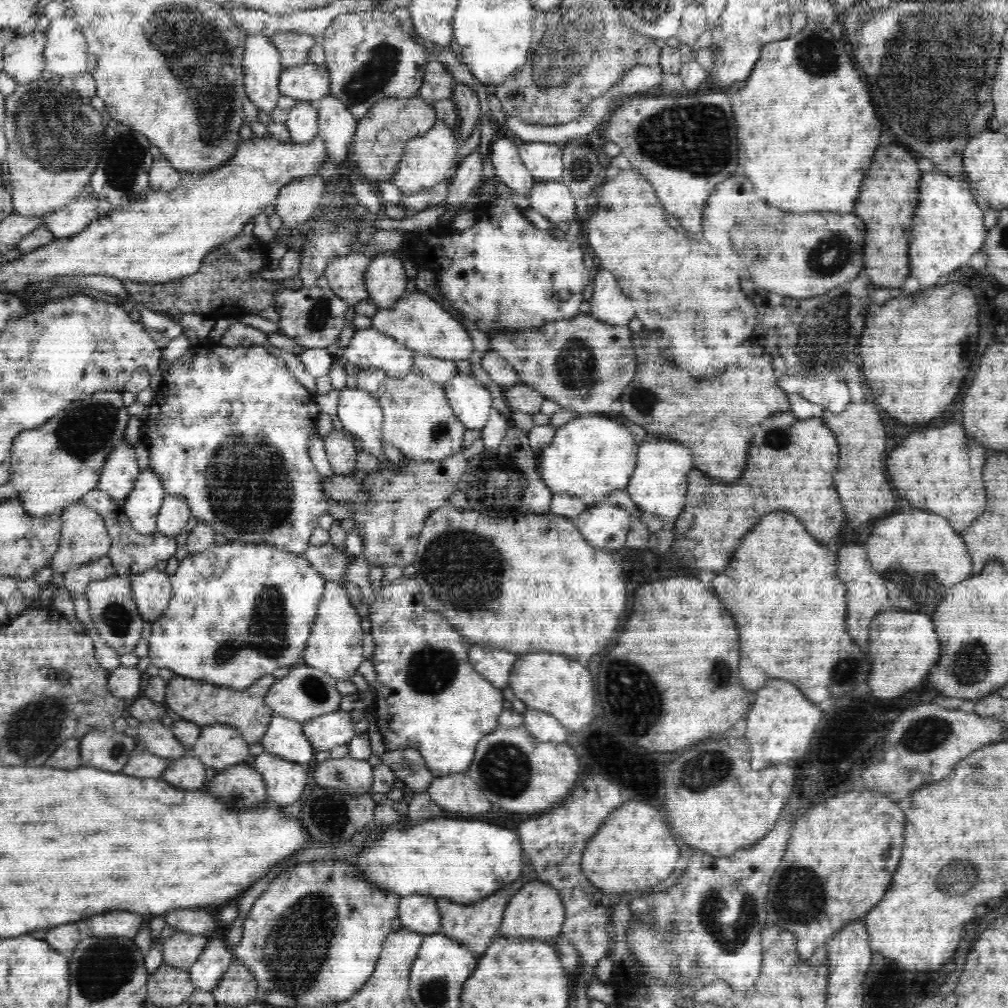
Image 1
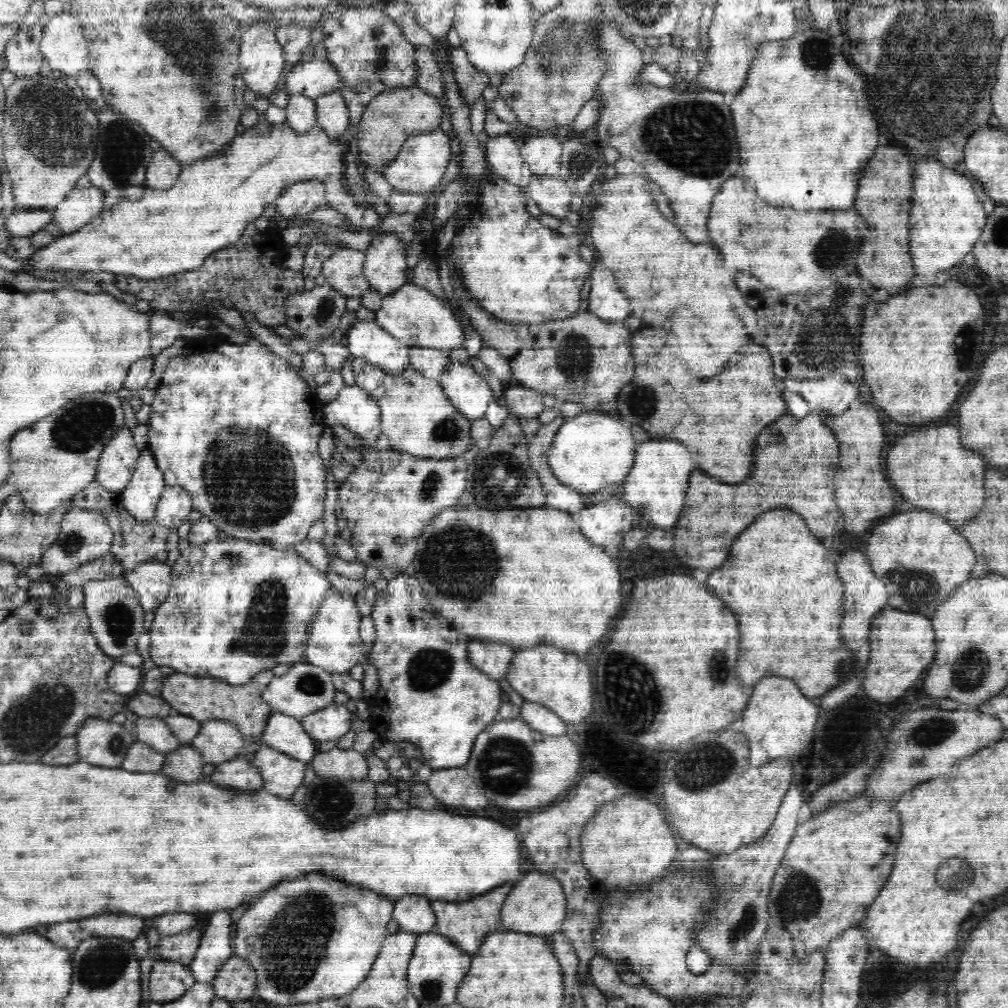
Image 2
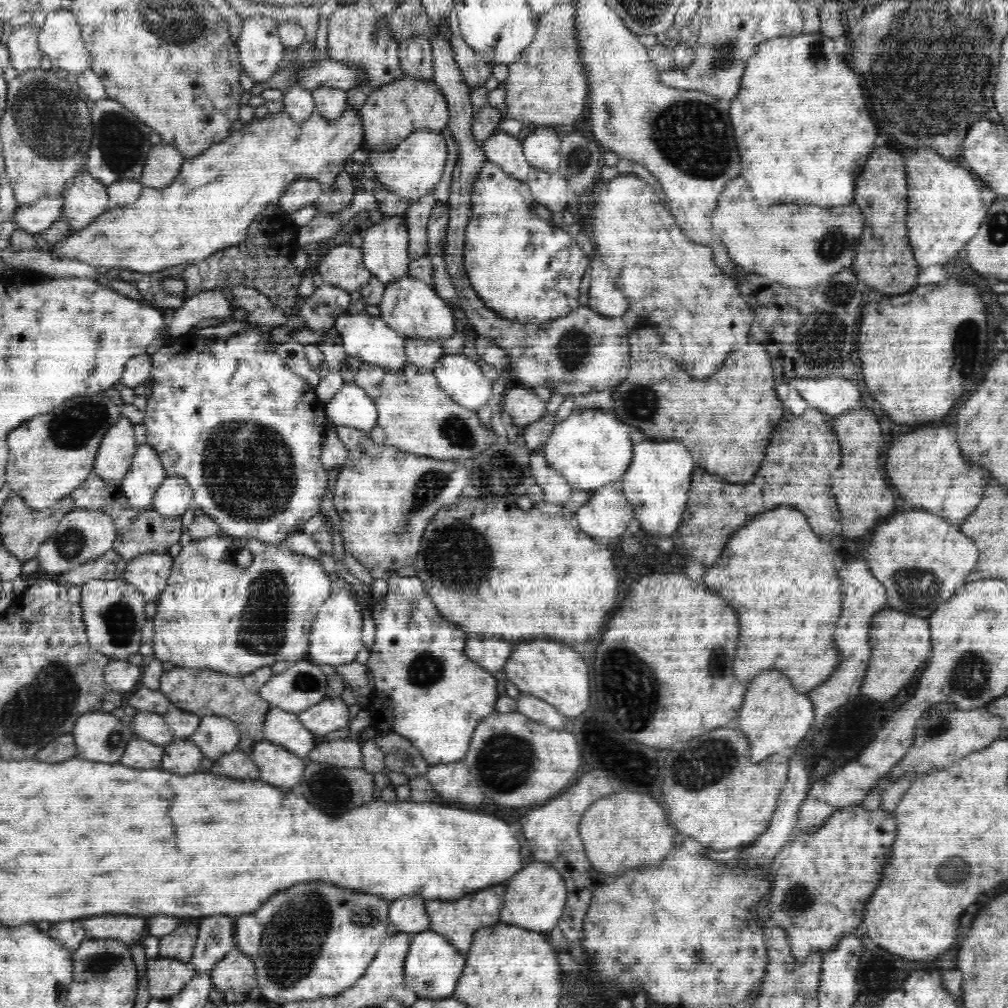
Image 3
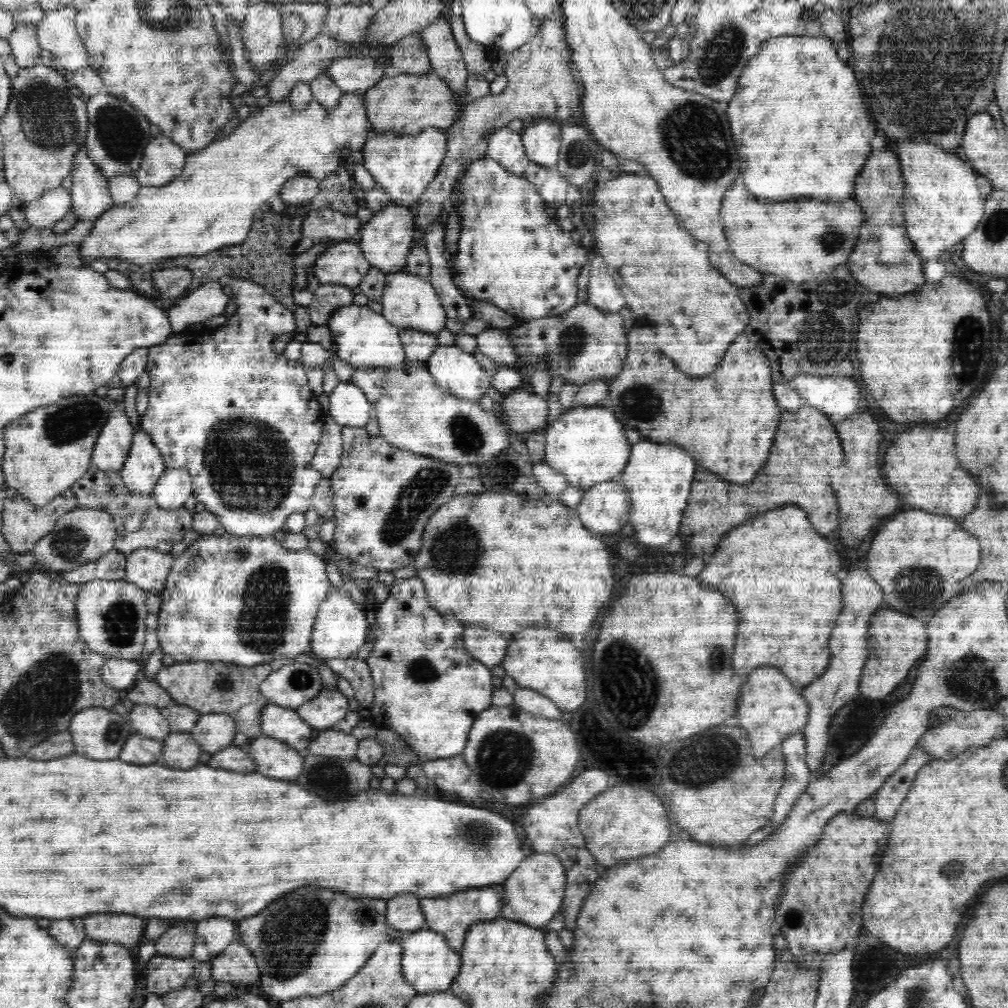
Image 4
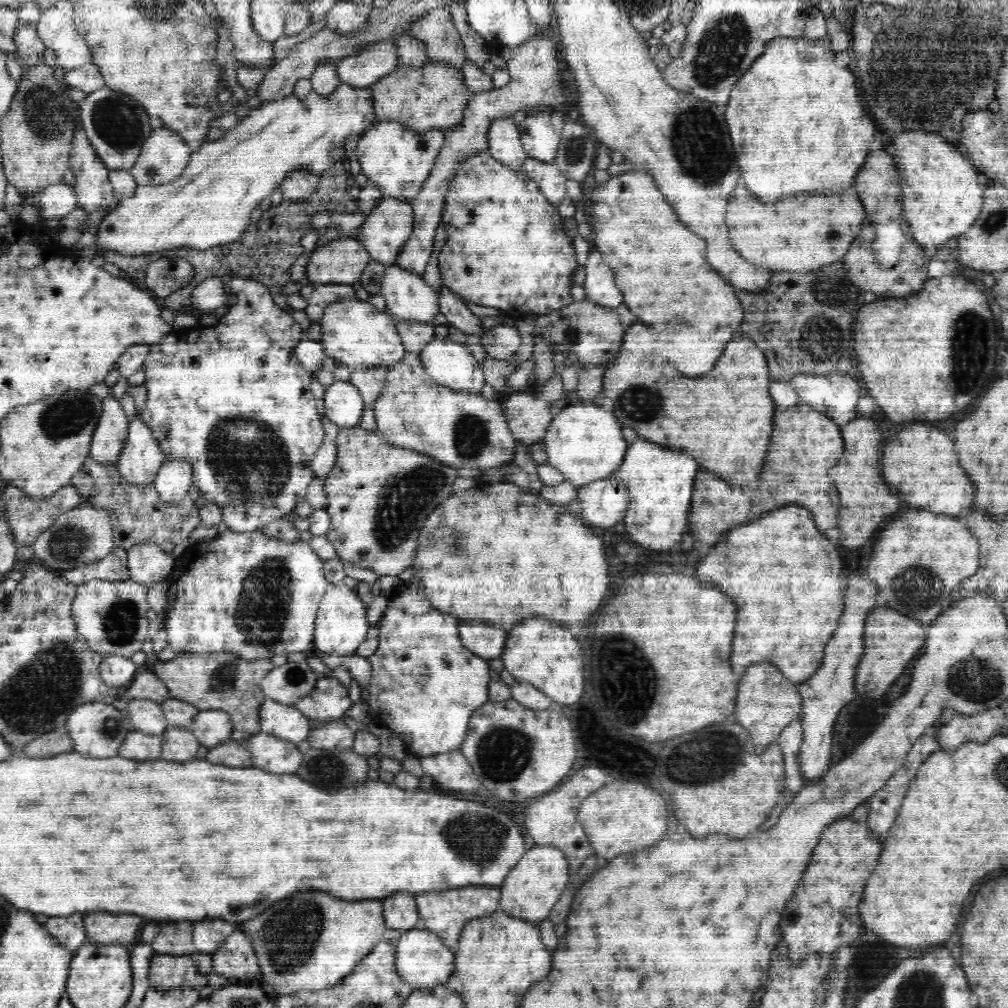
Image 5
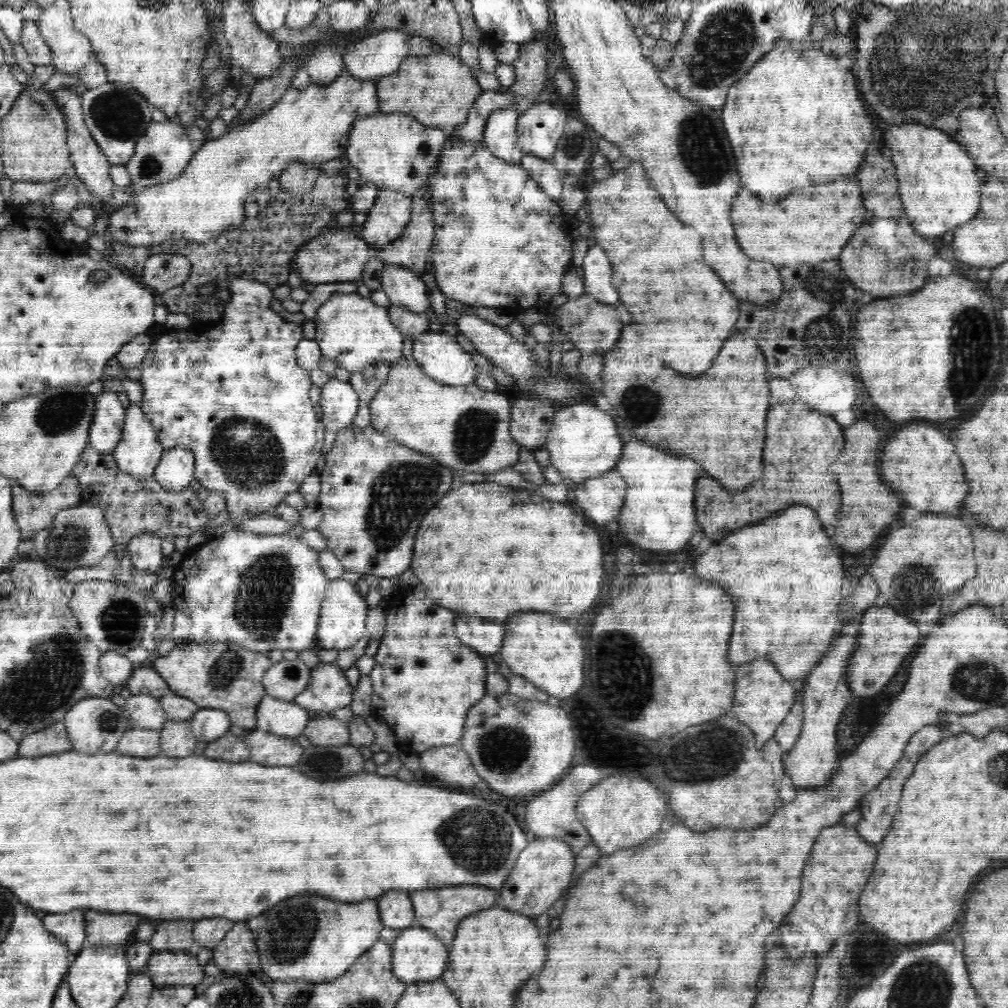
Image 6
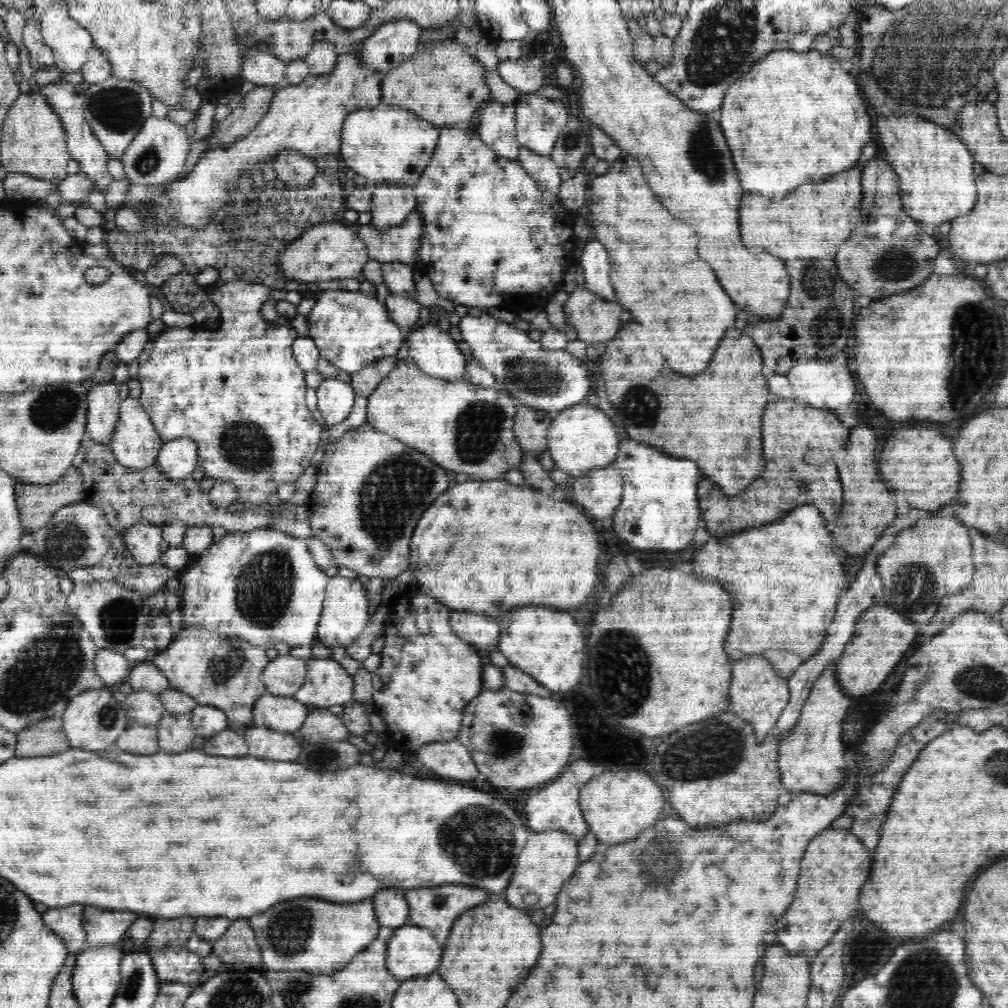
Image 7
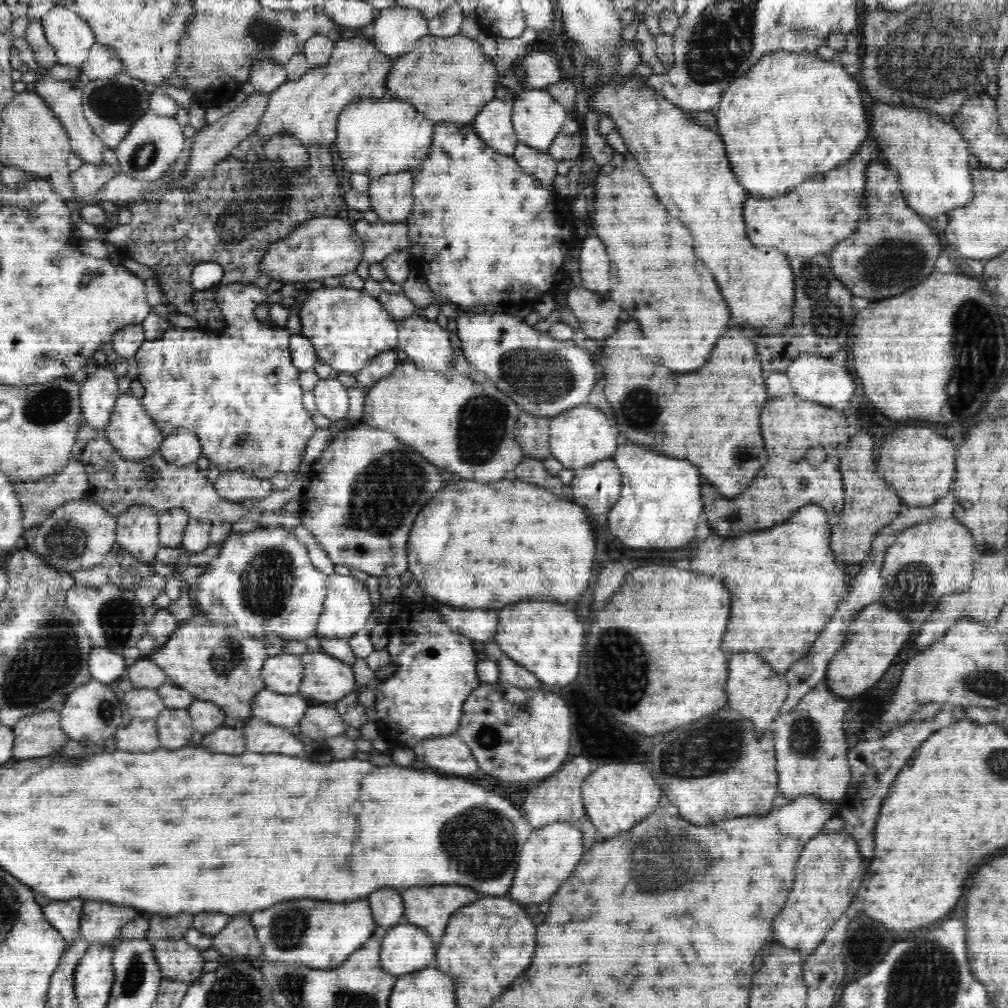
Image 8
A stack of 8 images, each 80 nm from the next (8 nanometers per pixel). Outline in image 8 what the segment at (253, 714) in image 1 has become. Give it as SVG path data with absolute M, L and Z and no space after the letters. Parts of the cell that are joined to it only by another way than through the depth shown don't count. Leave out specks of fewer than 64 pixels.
M195 615L191 619L182 621L172 636L149 656L166 673L167 684L179 686L193 694L195 700L210 700L217 704L225 716L241 721L248 720L251 714L252 698L265 688L261 677L264 661L269 657L266 654L266 643L246 636L244 632L236 632L236 628L227 624L216 624L212 620L204 620L202 616Z

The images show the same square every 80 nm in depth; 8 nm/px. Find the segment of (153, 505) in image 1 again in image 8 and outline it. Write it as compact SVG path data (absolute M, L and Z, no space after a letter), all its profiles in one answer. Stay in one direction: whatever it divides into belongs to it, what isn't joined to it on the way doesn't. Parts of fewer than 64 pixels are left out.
M130 392L120 394L112 418L106 426L108 441L127 460L144 460L164 443L165 437L141 405L141 398Z

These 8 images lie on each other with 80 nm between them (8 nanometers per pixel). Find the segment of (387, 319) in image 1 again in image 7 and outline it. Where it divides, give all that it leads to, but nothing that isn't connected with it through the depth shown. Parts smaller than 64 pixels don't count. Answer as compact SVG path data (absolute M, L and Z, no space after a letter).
M388 261L383 266L383 282L388 287L388 295L394 297L405 297L414 300L416 281L414 281L414 270L403 261Z

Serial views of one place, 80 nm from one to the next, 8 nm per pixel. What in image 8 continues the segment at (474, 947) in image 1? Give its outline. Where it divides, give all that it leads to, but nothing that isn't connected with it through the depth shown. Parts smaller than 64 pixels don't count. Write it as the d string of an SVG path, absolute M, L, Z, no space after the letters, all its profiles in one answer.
M428 886L408 888L401 892L404 901L404 919L409 924L422 927L435 943L440 943L444 928L456 908L472 904L483 894L465 886Z

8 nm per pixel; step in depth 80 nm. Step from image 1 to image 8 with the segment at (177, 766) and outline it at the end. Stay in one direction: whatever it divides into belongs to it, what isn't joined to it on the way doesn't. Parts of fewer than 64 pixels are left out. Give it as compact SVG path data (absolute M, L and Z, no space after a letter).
M164 708L157 718L159 743L164 748L184 748L190 745L192 719L183 708Z

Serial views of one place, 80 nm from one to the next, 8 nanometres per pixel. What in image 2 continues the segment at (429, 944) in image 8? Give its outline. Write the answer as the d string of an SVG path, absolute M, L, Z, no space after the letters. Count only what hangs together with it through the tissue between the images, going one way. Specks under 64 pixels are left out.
M433 930L417 936L416 948L408 962L407 981L410 992L420 1005L448 1005L457 1002L460 982L468 974L472 955L458 948L450 939Z

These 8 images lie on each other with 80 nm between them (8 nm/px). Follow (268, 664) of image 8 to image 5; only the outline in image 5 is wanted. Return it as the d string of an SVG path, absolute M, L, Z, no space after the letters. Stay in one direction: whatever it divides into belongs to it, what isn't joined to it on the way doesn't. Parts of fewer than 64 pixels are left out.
M287 662L266 674L259 684L267 698L280 704L295 705L301 697L312 692L317 674L308 662Z

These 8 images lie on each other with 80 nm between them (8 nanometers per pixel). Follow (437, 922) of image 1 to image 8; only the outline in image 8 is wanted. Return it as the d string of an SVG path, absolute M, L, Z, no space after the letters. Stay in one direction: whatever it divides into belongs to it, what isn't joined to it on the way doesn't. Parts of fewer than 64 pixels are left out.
M376 890L370 894L370 910L378 927L397 926L404 919L404 901L397 890Z

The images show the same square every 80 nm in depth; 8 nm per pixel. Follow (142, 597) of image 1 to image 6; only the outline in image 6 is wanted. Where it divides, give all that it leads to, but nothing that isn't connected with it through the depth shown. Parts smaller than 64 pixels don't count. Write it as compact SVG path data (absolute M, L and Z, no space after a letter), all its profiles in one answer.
M140 532L132 536L127 549L135 569L144 574L162 570L165 559L169 563L169 558L162 554L162 537L156 536L155 532Z

